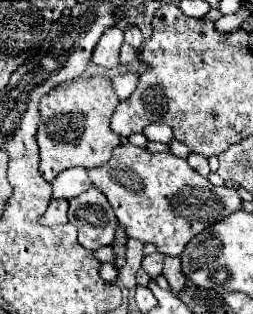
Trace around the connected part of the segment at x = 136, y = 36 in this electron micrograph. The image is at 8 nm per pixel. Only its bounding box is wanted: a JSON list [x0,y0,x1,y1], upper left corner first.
[124,26,144,50]

